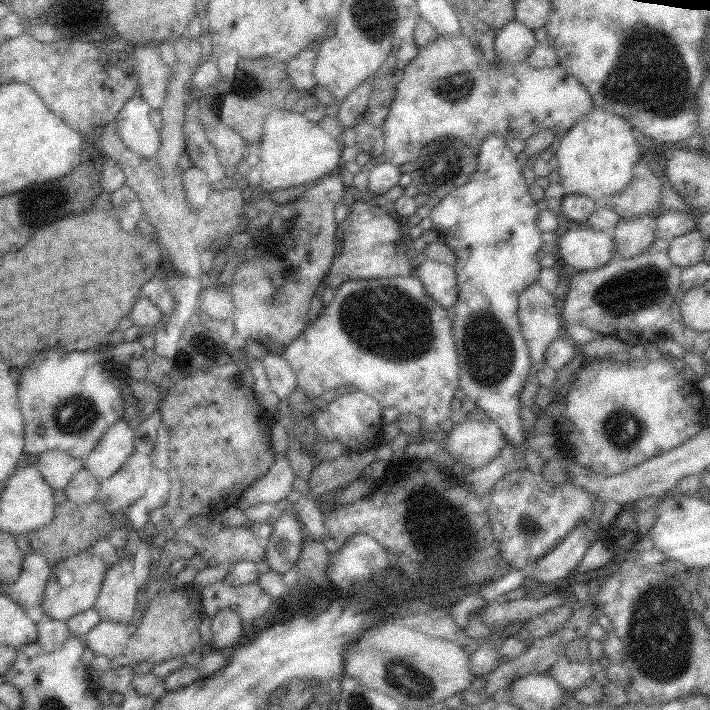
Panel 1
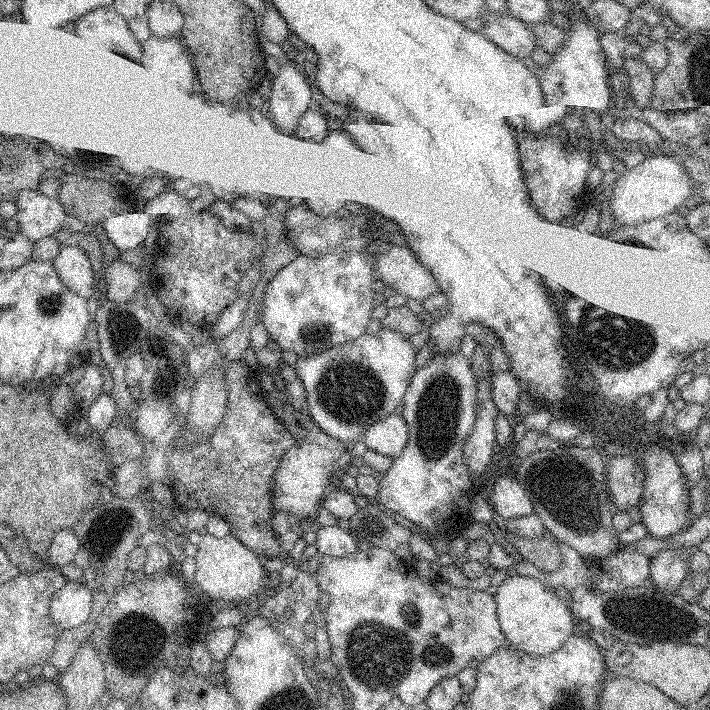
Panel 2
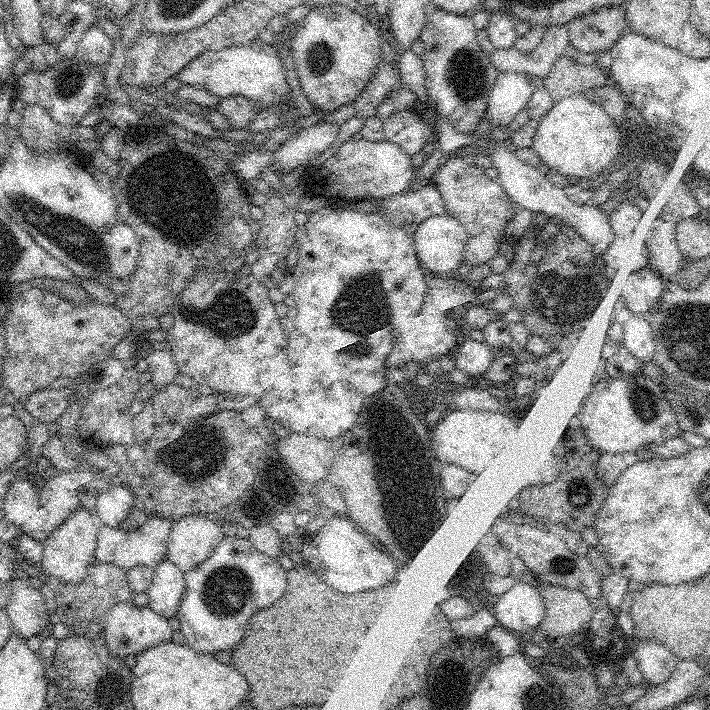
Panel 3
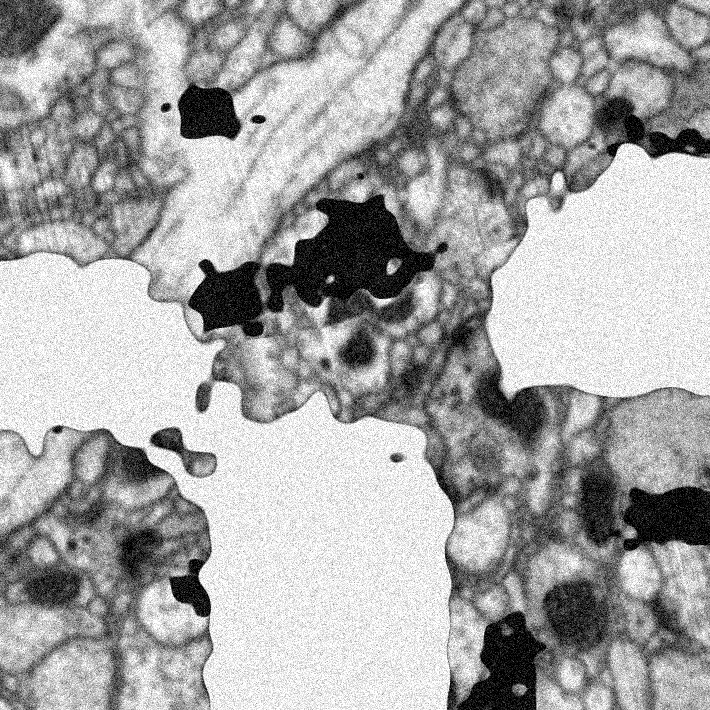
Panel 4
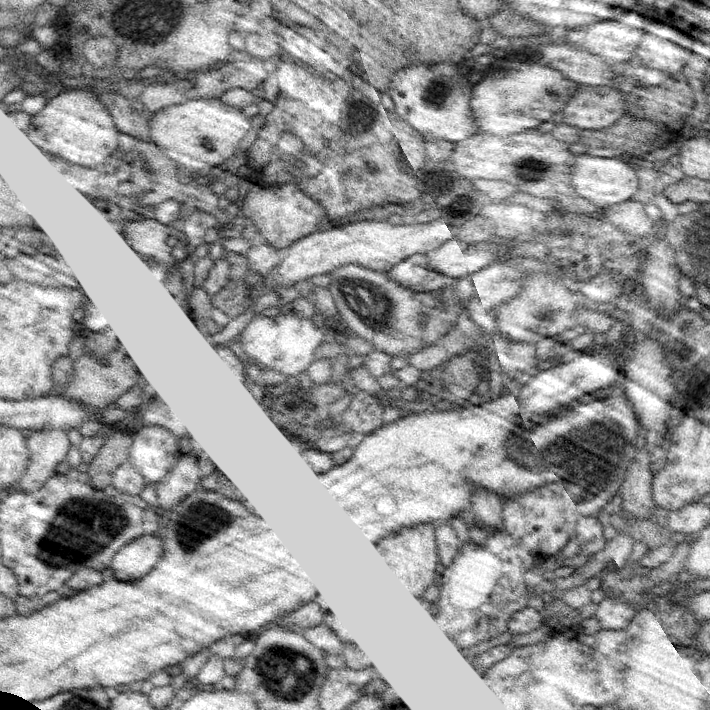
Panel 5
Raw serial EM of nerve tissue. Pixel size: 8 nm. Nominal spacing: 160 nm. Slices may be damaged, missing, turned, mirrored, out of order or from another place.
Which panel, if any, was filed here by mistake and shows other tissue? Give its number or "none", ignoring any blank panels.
none

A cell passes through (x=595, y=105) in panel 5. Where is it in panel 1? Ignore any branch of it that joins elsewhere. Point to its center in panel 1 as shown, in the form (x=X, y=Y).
(x=109, y=456)

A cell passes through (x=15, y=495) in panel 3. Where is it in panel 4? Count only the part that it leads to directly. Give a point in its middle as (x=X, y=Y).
(x=564, y=63)

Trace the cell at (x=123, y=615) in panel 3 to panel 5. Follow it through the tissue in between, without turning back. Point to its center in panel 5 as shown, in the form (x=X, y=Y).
(x=663, y=47)

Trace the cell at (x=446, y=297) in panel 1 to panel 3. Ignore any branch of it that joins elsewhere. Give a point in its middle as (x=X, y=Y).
(x=440, y=239)

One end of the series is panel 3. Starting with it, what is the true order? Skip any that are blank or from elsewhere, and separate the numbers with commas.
3, 1, 2, 4, 5

